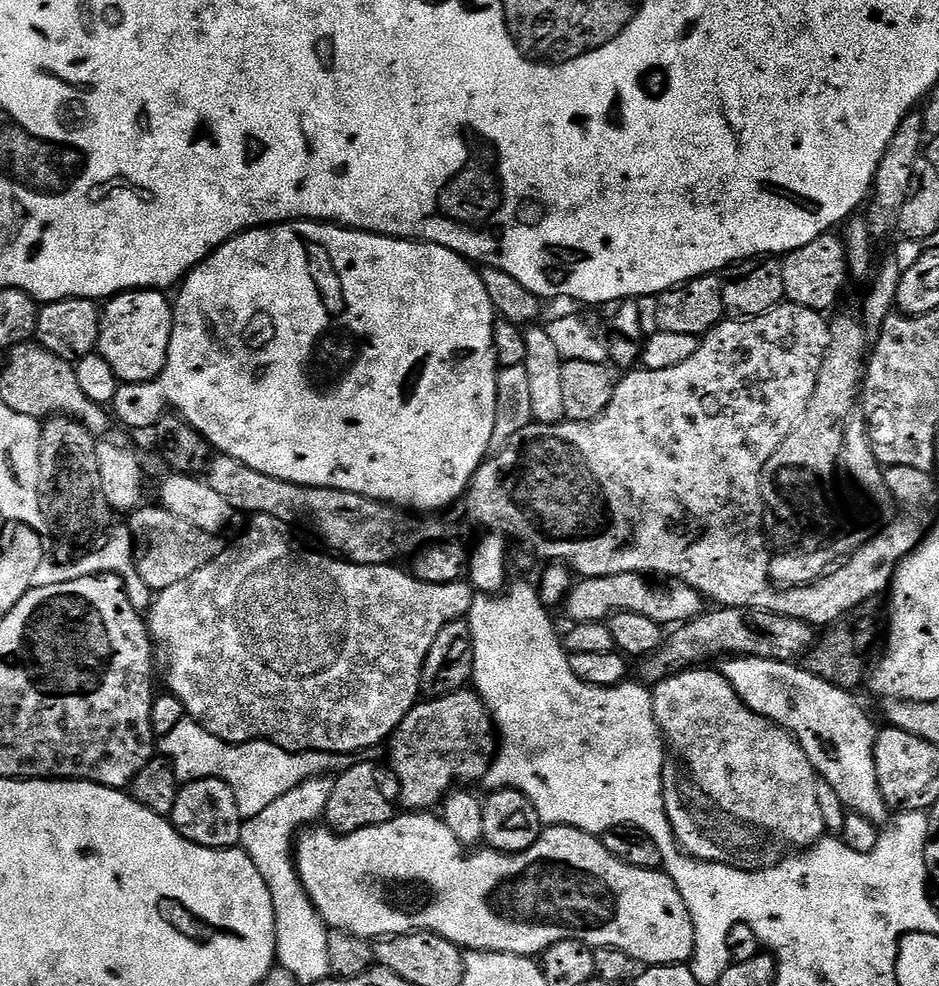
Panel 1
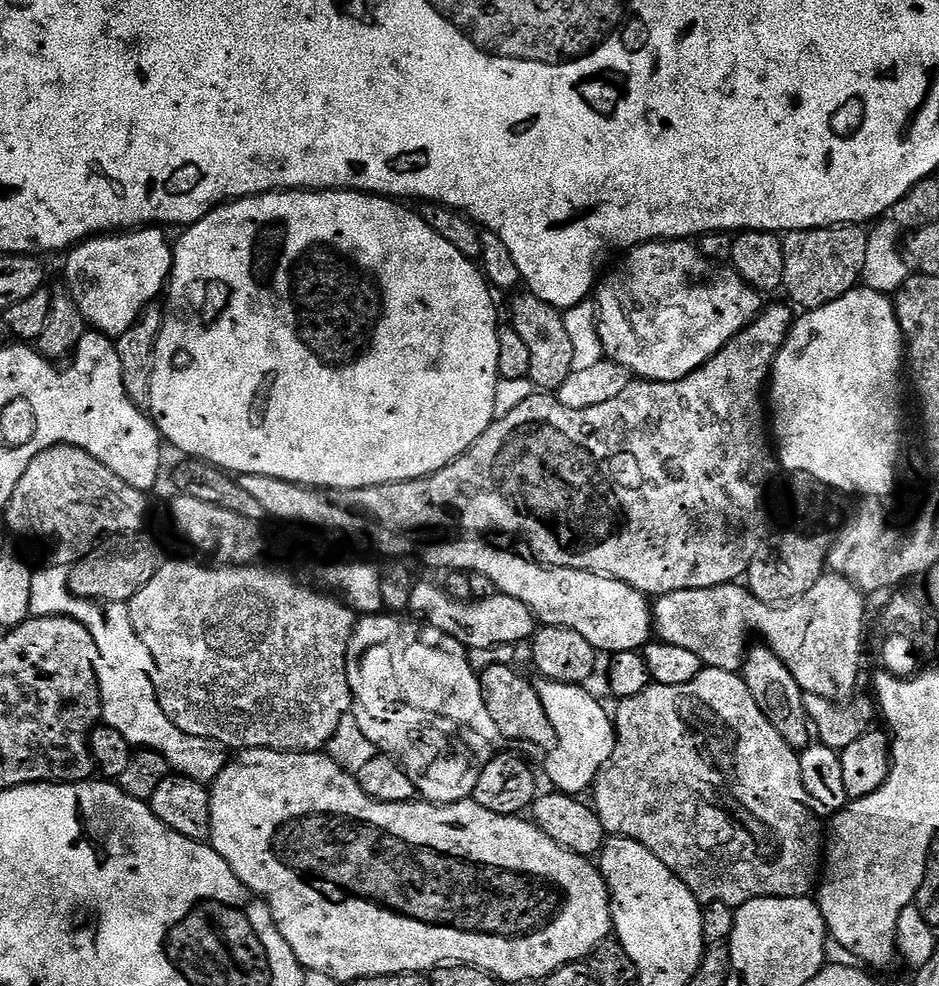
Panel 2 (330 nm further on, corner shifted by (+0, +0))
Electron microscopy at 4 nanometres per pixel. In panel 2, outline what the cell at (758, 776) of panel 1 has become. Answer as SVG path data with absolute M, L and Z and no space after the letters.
M704 666L693 680L686 682L686 686L649 683L648 688L642 690L642 694L634 694L634 698L621 700L615 706L616 745L612 762L600 773L594 785L594 807L607 833L645 844L664 865L686 882L686 886L704 906L714 902L739 906L763 896L808 896L811 888L813 887L813 891L817 887L822 876L822 861L826 856L825 825L824 828L820 825L821 817L817 809L804 795L797 749L791 748L782 738L782 734L774 730L766 714L762 714L758 702L754 702L754 694L750 694L741 675Z

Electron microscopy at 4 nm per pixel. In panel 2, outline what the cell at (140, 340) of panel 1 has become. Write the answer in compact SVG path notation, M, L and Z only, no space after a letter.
M145 226L119 234L100 234L77 244L67 253L66 292L78 306L85 325L117 338L144 316L144 307L151 300L161 299L172 274L173 245L170 240L168 244L164 232L160 226Z

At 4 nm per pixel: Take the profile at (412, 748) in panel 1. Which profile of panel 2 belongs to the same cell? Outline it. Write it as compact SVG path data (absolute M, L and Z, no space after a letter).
M492 664L485 672L479 673L482 698L486 702L486 710L490 710L490 718L494 718L494 726L501 737L517 740L520 744L533 744L536 748L551 750L556 747L554 726L550 726L550 718L546 718L546 710L542 710L542 702L538 698L533 681L523 680L512 668L504 664Z

